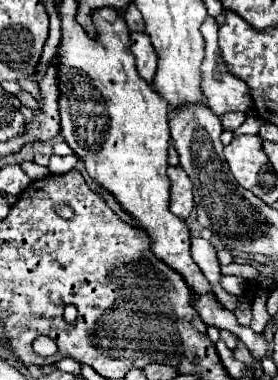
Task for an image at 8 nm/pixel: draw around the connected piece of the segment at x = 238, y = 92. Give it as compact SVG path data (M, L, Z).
M206 16L200 26L200 32L206 40L206 56L202 62L202 92L206 92L208 108L216 116L222 116L232 110L250 110L254 102L250 100L246 84L228 72L220 56L216 20L212 16Z

